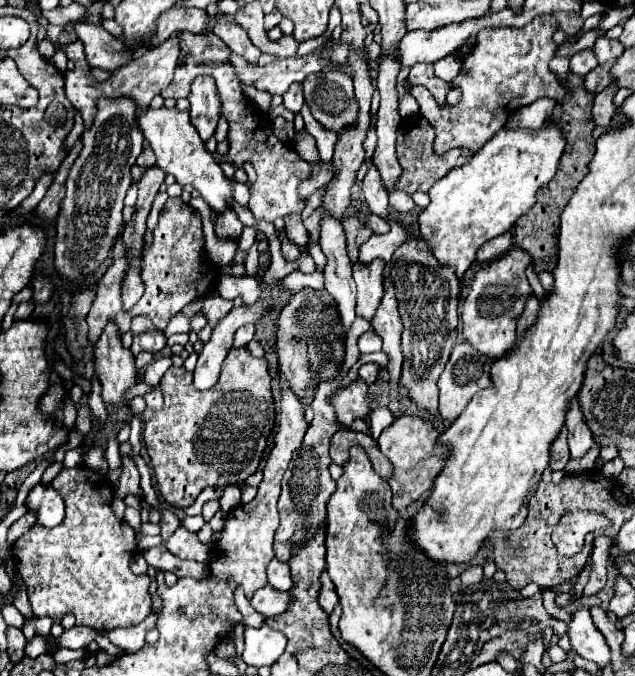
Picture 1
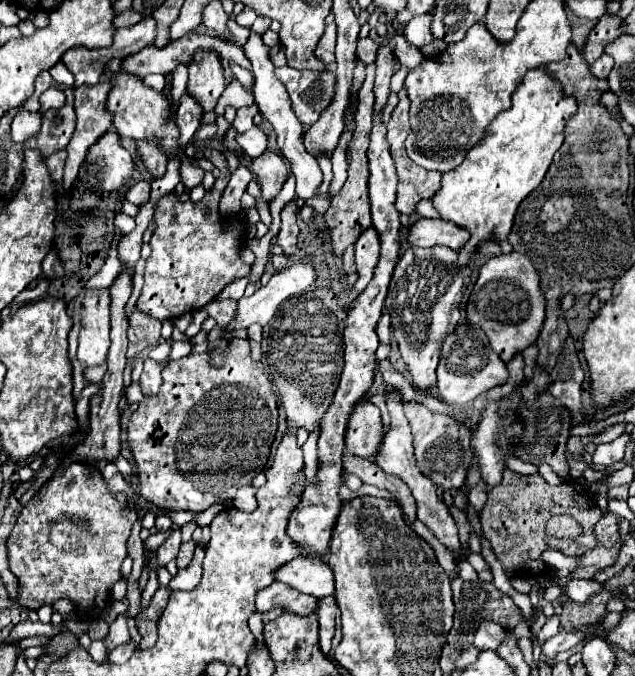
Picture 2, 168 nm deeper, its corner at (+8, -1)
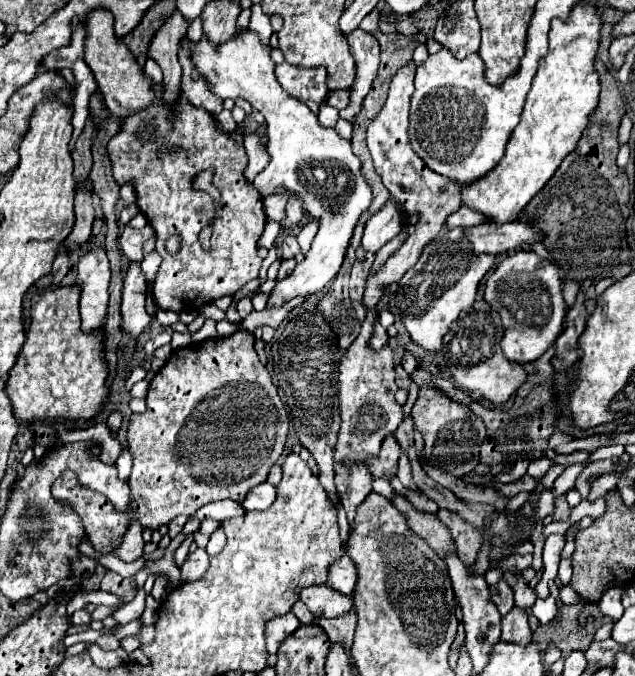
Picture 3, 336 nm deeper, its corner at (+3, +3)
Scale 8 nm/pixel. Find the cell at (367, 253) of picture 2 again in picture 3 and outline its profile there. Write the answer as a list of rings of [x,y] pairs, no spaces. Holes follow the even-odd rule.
[[[392,198],[382,206],[378,214],[374,214],[366,226],[364,226],[364,236],[362,236],[362,248],[376,254],[386,242],[390,242],[394,236],[398,236],[402,224],[402,208],[400,204]]]

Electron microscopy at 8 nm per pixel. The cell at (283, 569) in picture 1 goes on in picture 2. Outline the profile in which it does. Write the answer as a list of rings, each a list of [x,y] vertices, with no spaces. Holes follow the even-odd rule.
[[[297,558],[289,564],[283,564],[275,572],[275,580],[293,586],[299,592],[311,594],[315,598],[325,598],[335,594],[333,572],[325,560],[317,558]]]

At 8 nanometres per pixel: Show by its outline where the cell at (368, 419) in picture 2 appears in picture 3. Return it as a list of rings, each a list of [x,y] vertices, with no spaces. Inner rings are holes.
[[[388,434],[388,436],[382,440],[380,454],[368,458],[368,470],[370,470],[370,474],[372,474],[374,478],[384,478],[384,480],[396,476],[400,454],[402,454],[400,444],[396,442],[394,434]]]

